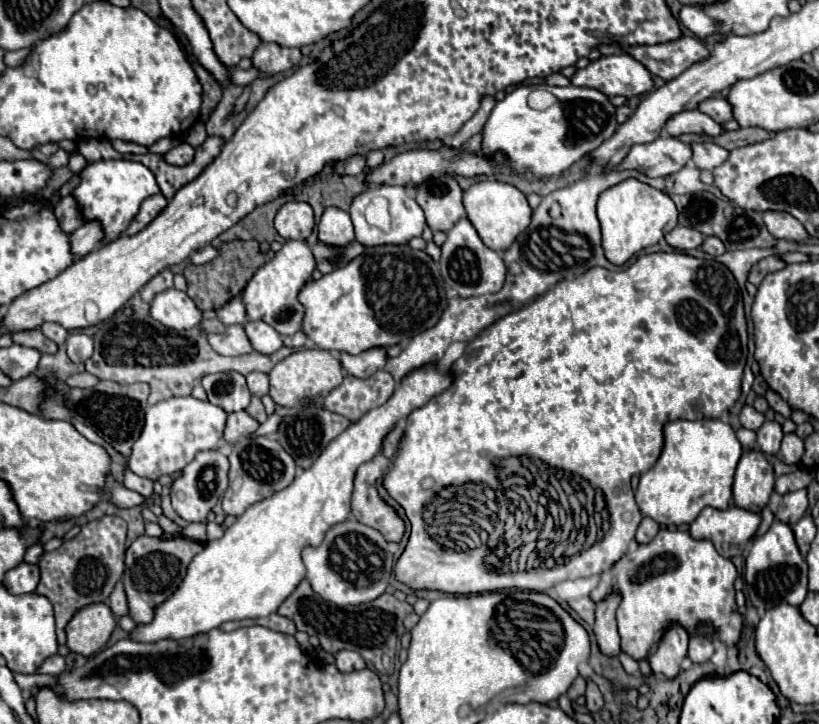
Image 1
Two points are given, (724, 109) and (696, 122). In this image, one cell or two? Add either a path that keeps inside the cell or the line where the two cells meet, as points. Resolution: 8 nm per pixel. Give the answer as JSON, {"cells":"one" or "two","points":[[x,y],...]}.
{"cells":"two","points":[[697,109],[700,110],[702,113],[709,115],[710,117],[712,117],[712,119],[715,119],[720,124]]}

